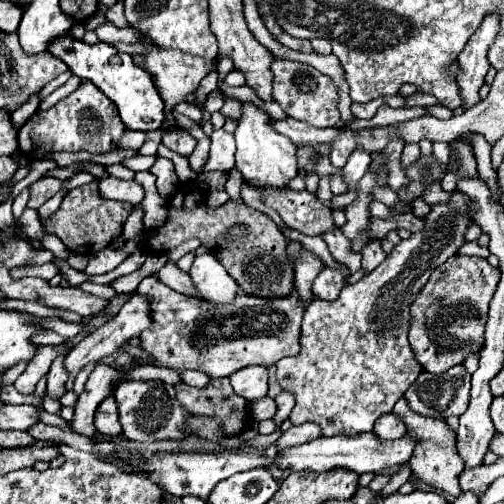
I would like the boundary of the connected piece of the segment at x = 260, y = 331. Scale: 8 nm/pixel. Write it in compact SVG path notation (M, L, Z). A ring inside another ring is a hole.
M148 275L142 279L136 291L148 293L148 297L152 297L152 307L156 307L156 321L152 321L152 329L140 337L142 349L154 357L156 365L170 369L198 369L210 377L228 377L248 365L270 367L282 357L300 353L300 323L306 307L298 293L292 293L292 297L258 297L244 293L234 297L230 303L212 303L200 297L186 297L172 291L158 279L158 275Z

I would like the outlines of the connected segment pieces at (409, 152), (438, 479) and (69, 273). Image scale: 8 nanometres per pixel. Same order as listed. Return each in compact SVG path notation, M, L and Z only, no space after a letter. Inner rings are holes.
M404 145L402 151L402 169L406 171L410 165L414 165L420 157L420 147L418 145Z
M404 397L400 398L400 401L394 405L394 411L398 417L404 419L408 433L412 433L412 437L416 437L420 441L420 445L416 447L416 453L412 455L412 461L410 461L412 477L420 483L432 485L432 487L436 487L448 495L458 497L462 493L462 489L458 485L458 475L464 471L464 461L460 459L458 451L452 449L452 441L456 439L456 433L448 429L446 421L436 421L436 419L420 417L420 415L412 413L408 409L408 402Z
M54 257L52 259L58 267L60 267L60 271L68 277L69 283L72 286L79 286L83 282L86 282L89 280L89 276L85 274L84 272L76 271L75 269L72 269L64 259L58 259L58 257Z

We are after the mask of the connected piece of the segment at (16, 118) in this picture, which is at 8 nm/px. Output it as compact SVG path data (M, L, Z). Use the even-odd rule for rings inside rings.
M39 93L32 95L29 100L12 113L11 118L15 126L21 127L38 110Z

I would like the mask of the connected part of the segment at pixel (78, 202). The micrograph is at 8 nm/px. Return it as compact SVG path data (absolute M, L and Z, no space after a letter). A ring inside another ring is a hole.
M92 181L88 185L70 189L66 193L66 197L62 199L58 211L48 221L44 221L44 227L48 233L58 235L70 251L88 255L88 251L94 253L94 249L108 247L110 241L122 233L122 227L124 227L128 215L130 215L130 203L104 199L100 195L98 181Z

